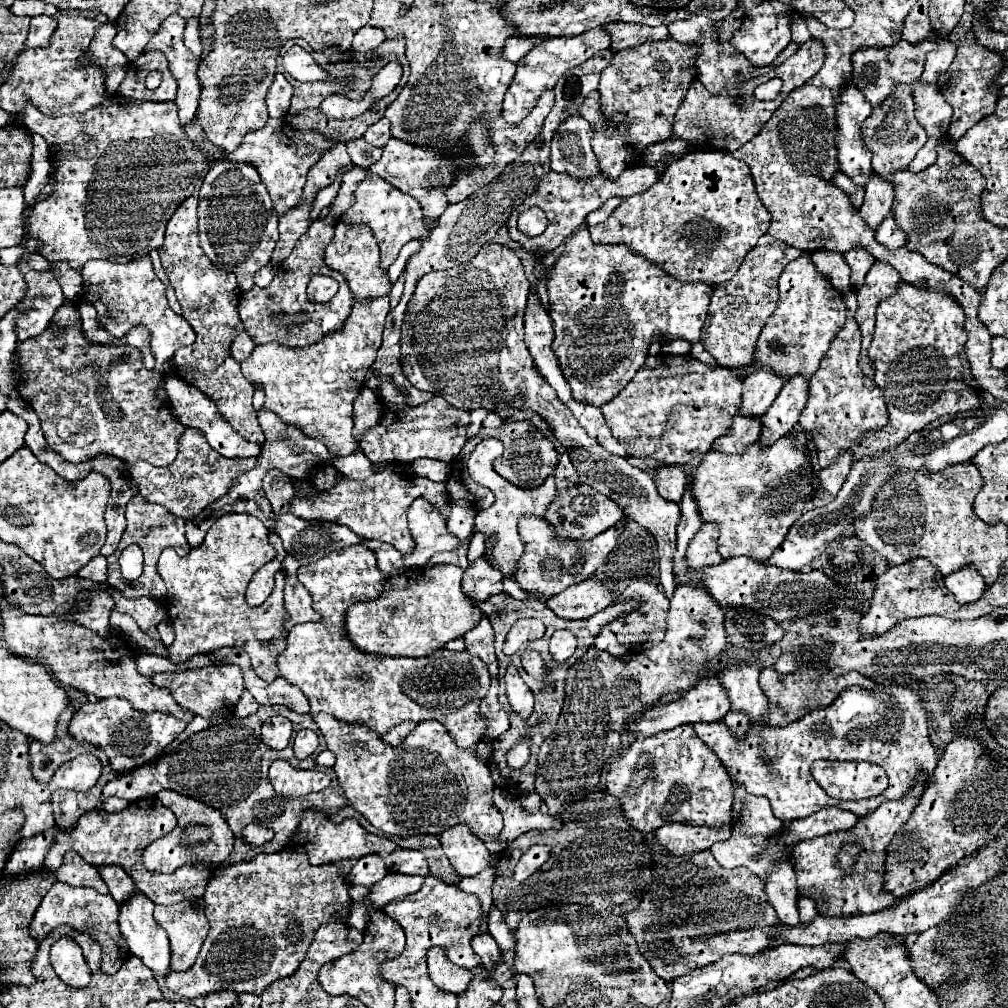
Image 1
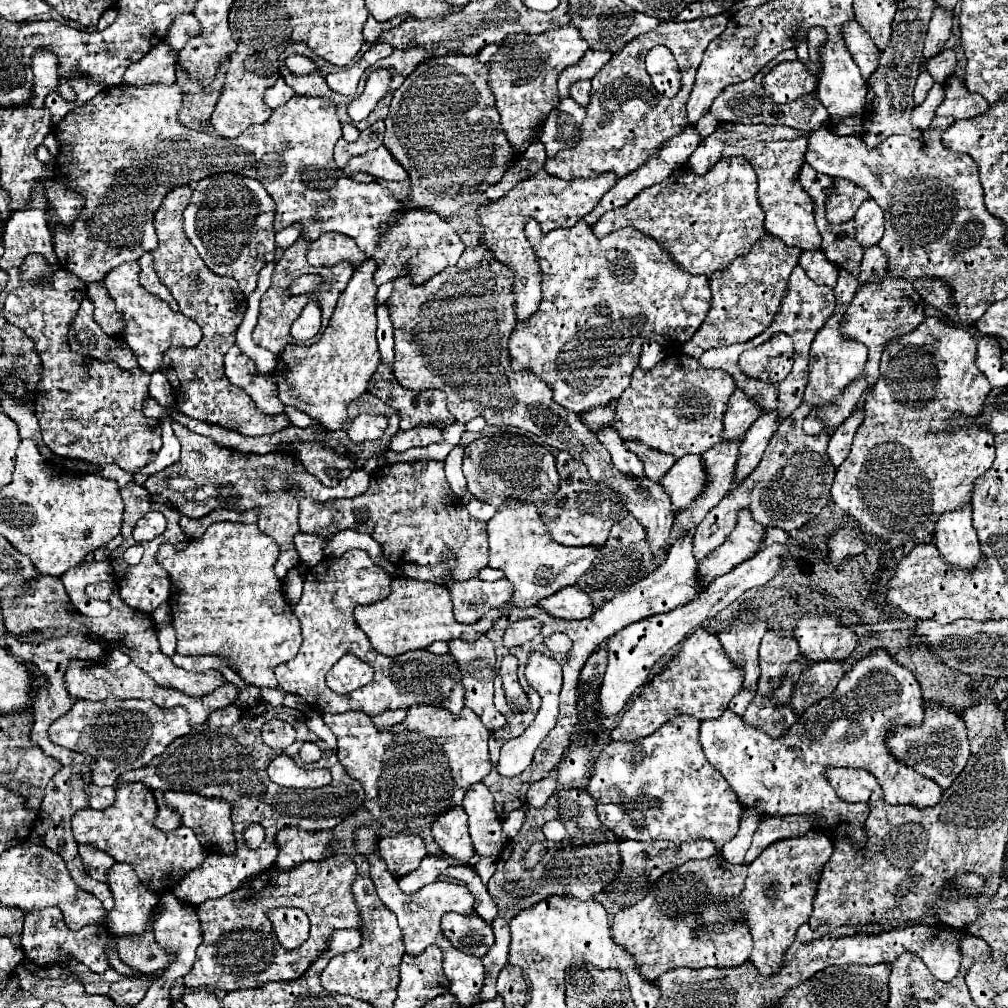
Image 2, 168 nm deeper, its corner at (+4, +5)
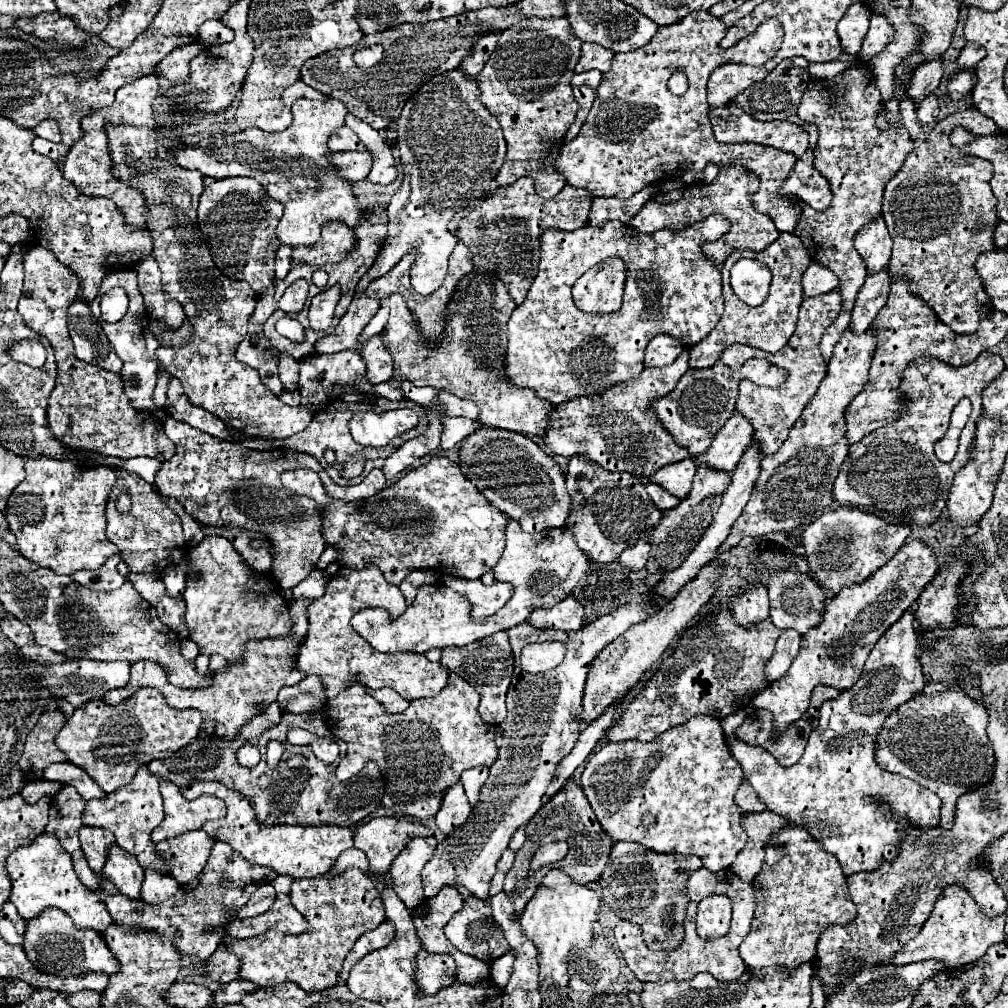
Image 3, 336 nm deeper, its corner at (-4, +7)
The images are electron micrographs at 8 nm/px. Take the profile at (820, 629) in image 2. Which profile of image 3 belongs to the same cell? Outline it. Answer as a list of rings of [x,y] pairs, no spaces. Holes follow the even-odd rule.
[[[908,539],[890,563],[880,567],[864,583],[842,589],[828,603],[822,623],[802,637],[800,651],[786,675],[782,675],[748,703],[752,709],[766,709],[774,715],[774,741],[806,713],[816,685],[846,691],[860,679],[864,661],[868,659],[876,641],[918,599],[922,589],[934,579],[936,573],[938,559],[934,557],[932,547],[928,547],[922,539]]]

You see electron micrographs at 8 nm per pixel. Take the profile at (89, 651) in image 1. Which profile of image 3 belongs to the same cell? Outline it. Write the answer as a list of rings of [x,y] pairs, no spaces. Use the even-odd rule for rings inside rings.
[[[298,599],[292,601],[292,609],[290,609],[290,617],[292,617],[292,631],[290,637],[282,637],[282,639],[266,639],[266,641],[248,641],[244,655],[240,657],[238,663],[228,663],[228,667],[220,673],[212,673],[212,685],[202,687],[202,689],[178,689],[174,685],[168,683],[166,673],[160,665],[152,663],[152,661],[138,661],[132,665],[132,677],[130,683],[124,689],[114,689],[108,691],[104,695],[104,701],[108,703],[120,703],[128,697],[132,697],[138,689],[142,687],[156,687],[162,691],[162,695],[166,697],[168,705],[174,709],[198,709],[202,713],[204,719],[214,719],[218,723],[218,737],[228,737],[234,739],[242,725],[246,725],[252,717],[262,715],[270,703],[276,701],[278,691],[286,685],[296,685],[300,683],[306,673],[298,671],[298,667],[294,665],[298,653],[300,653],[300,645],[304,645],[306,641],[306,633],[308,633],[308,603],[312,599]]]

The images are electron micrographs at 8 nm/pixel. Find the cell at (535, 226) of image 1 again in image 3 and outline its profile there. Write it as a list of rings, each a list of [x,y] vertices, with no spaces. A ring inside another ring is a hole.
[[[710,215],[684,229],[660,229],[656,233],[640,233],[620,221],[610,221],[598,227],[584,225],[576,231],[546,229],[542,233],[542,247],[540,247],[542,257],[540,257],[538,275],[528,291],[526,301],[514,309],[508,321],[508,349],[504,355],[506,379],[512,381],[512,385],[516,387],[534,389],[540,399],[558,405],[562,401],[570,401],[580,395],[602,393],[604,389],[608,389],[618,381],[638,377],[644,369],[644,349],[660,333],[672,335],[686,345],[702,341],[718,325],[724,313],[722,281],[710,281],[710,277],[706,277],[706,269],[698,273],[698,269],[690,269],[690,265],[712,265],[712,261],[708,261],[700,253],[702,245],[708,241],[716,241],[728,231],[730,231],[730,221],[718,215]],[[608,257],[620,257],[626,261],[628,279],[624,287],[622,309],[610,315],[584,313],[574,305],[572,298],[574,282],[592,265]],[[678,259],[690,261],[690,265],[678,265]]]

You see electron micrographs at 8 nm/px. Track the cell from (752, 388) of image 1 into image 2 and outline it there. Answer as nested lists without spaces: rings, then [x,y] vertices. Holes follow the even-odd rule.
[[[736,389],[728,401],[724,417],[724,439],[732,441],[742,437],[760,415],[762,411],[758,411],[758,407],[754,407],[754,403],[750,403],[750,399],[746,399],[746,395]]]

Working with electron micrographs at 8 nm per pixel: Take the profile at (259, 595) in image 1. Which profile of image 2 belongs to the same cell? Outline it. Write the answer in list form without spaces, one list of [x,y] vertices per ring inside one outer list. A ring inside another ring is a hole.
[[[172,421],[172,429],[182,443],[182,455],[174,465],[150,475],[144,481],[144,489],[152,495],[168,499],[182,515],[194,519],[204,517],[216,507],[226,507],[234,511],[244,511],[250,507],[262,509],[258,517],[258,527],[266,535],[274,537],[274,541],[280,545],[280,557],[276,561],[276,575],[280,579],[284,579],[284,575],[298,563],[298,551],[292,543],[292,537],[298,531],[298,495],[308,491],[306,495],[314,499],[356,497],[362,495],[370,483],[370,475],[360,469],[354,471],[348,479],[342,479],[338,487],[326,487],[314,475],[310,475],[294,457],[282,457],[278,453],[256,455],[226,451],[210,437],[196,435],[176,421]]]

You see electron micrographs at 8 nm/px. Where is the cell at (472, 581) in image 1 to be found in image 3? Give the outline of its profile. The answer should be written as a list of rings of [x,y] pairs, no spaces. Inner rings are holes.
[[[446,455],[432,457],[426,465],[408,471],[400,481],[378,491],[374,497],[356,503],[332,501],[324,491],[318,473],[310,469],[285,471],[281,475],[281,482],[292,493],[312,497],[316,503],[320,503],[322,535],[328,545],[334,545],[338,549],[338,561],[344,567],[364,569],[366,563],[374,563],[392,585],[400,585],[406,575],[416,569],[436,569],[454,577],[480,579],[486,571],[492,571],[496,567],[502,549],[506,547],[504,533],[508,517],[494,505],[490,505],[490,501],[486,501],[486,497],[478,493],[470,479],[462,475],[458,463],[450,461]]]

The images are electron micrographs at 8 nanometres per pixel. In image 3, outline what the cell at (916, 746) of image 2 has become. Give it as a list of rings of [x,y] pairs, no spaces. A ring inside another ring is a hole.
[[[944,691],[934,695],[918,693],[918,697],[912,697],[910,701],[902,703],[898,709],[894,709],[894,713],[890,713],[890,717],[886,717],[882,731],[876,737],[876,761],[882,769],[908,777],[924,785],[926,789],[934,791],[942,799],[942,815],[938,825],[942,829],[952,829],[958,797],[982,785],[988,785],[994,775],[996,757],[986,735],[986,725],[988,725],[986,709],[972,701],[968,695],[964,695],[962,691]]]

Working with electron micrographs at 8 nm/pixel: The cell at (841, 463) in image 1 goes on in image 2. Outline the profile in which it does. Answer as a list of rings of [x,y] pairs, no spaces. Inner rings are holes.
[[[854,411],[854,415],[850,415],[832,435],[832,439],[828,441],[828,457],[832,461],[832,465],[838,469],[842,461],[846,461],[846,457],[850,455],[850,445],[852,445],[852,437],[858,429],[858,425],[862,423],[864,411]]]

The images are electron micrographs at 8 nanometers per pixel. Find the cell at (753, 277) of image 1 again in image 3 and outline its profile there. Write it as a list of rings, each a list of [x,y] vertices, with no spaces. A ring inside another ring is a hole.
[[[780,233],[780,237],[762,251],[734,251],[722,265],[726,311],[724,311],[724,315],[718,323],[718,329],[714,329],[714,333],[710,333],[704,341],[690,347],[690,369],[712,367],[714,361],[720,359],[724,349],[734,345],[734,343],[750,345],[750,347],[756,347],[756,349],[762,349],[762,351],[768,351],[768,353],[780,351],[788,343],[788,339],[792,337],[792,333],[796,329],[798,309],[800,309],[800,303],[802,303],[802,283],[800,281],[802,281],[802,275],[808,269],[808,265],[810,265],[808,249],[802,245],[802,241],[798,241],[798,237],[794,233]],[[742,257],[760,259],[772,271],[770,295],[768,295],[766,303],[760,305],[760,307],[748,307],[730,289],[730,281],[728,281],[730,279],[730,269]]]

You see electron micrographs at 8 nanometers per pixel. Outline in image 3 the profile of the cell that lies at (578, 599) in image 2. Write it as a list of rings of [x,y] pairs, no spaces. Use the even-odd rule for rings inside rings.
[[[566,597],[550,609],[538,609],[530,613],[526,623],[530,623],[536,629],[578,631],[584,625],[584,607],[574,597]]]

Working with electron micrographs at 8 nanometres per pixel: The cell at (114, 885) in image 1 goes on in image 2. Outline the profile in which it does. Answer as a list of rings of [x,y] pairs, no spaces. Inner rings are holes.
[[[80,845],[80,857],[84,861],[86,871],[90,873],[92,879],[106,883],[108,879],[108,871],[114,867],[114,857],[110,857],[108,853],[102,853],[100,849],[92,847],[92,845]]]

